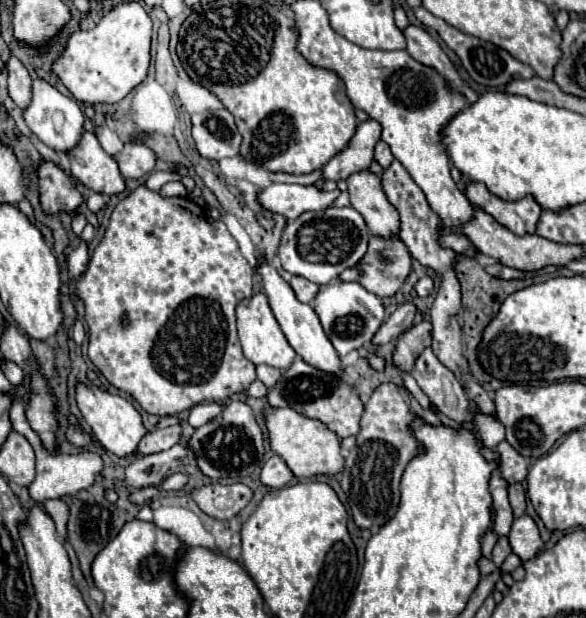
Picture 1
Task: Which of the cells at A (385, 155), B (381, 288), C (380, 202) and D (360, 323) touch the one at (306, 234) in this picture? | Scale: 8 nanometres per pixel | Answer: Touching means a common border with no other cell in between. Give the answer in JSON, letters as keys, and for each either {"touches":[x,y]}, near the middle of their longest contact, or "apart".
{"A":"apart","B":{"touches":[358,261]},"C":{"touches":[362,218]},"D":{"touches":[329,282]}}

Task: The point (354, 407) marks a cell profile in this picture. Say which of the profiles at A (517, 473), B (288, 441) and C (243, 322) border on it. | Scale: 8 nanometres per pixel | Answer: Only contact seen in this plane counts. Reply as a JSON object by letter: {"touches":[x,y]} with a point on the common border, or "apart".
{"A":"apart","B":{"touches":[309,417]},"C":{"touches":[290,365]}}

